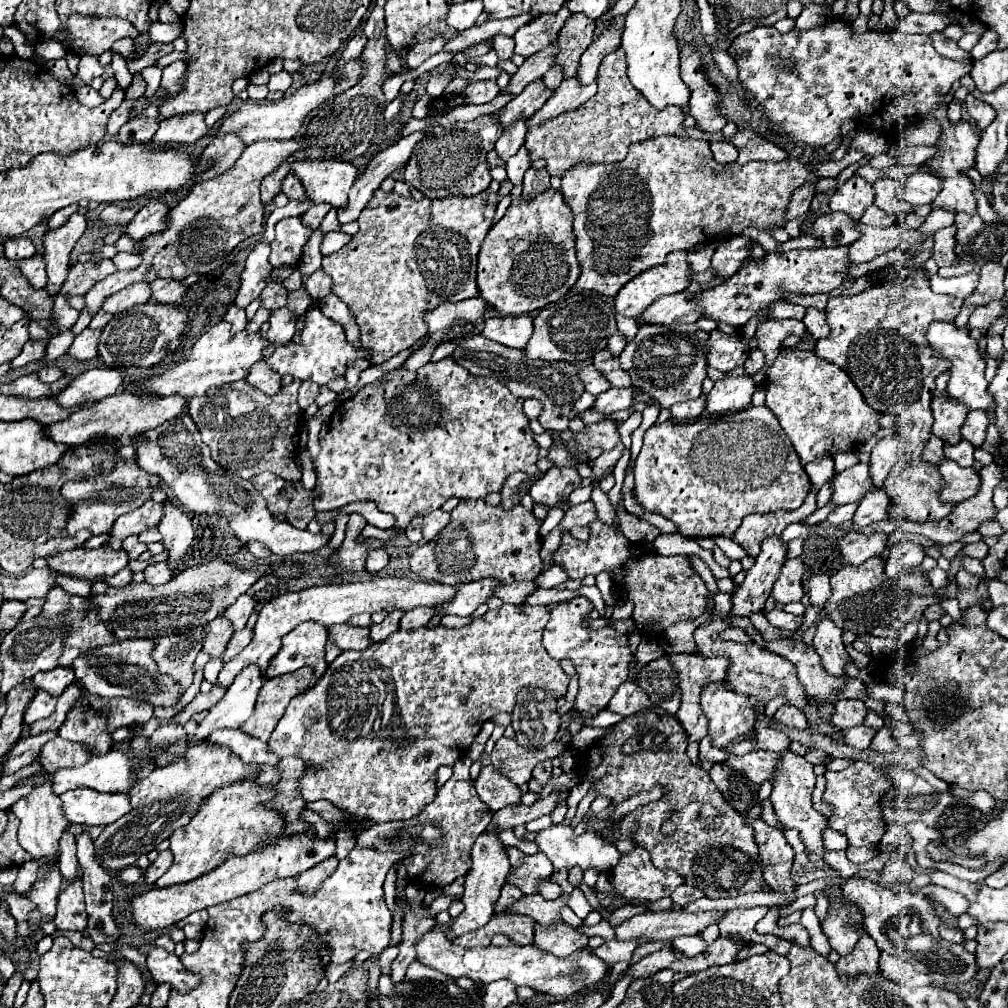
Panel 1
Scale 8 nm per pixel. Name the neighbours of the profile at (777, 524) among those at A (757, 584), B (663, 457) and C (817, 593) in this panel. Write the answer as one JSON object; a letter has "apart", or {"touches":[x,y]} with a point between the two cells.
{"A":{"touches":[761,543]},"B":{"touches":[771,511]},"C":"apart"}

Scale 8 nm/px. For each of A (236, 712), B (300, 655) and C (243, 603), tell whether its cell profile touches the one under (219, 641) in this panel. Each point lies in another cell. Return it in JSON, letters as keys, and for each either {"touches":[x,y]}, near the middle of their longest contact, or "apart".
{"A":"apart","B":"apart","C":{"touches":[229,621]}}

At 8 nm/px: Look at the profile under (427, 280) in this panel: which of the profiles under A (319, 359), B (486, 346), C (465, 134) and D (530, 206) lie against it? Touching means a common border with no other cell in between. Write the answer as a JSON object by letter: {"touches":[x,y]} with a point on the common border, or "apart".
{"A":{"touches":[366,350]},"B":"apart","C":{"touches":[455,195]},"D":{"touches":[477,258]}}

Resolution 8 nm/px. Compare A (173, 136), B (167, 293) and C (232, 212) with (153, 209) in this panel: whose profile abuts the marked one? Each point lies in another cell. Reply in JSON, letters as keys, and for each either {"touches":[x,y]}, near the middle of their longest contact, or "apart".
{"A":"apart","B":"apart","C":{"touches":[161,230]}}

